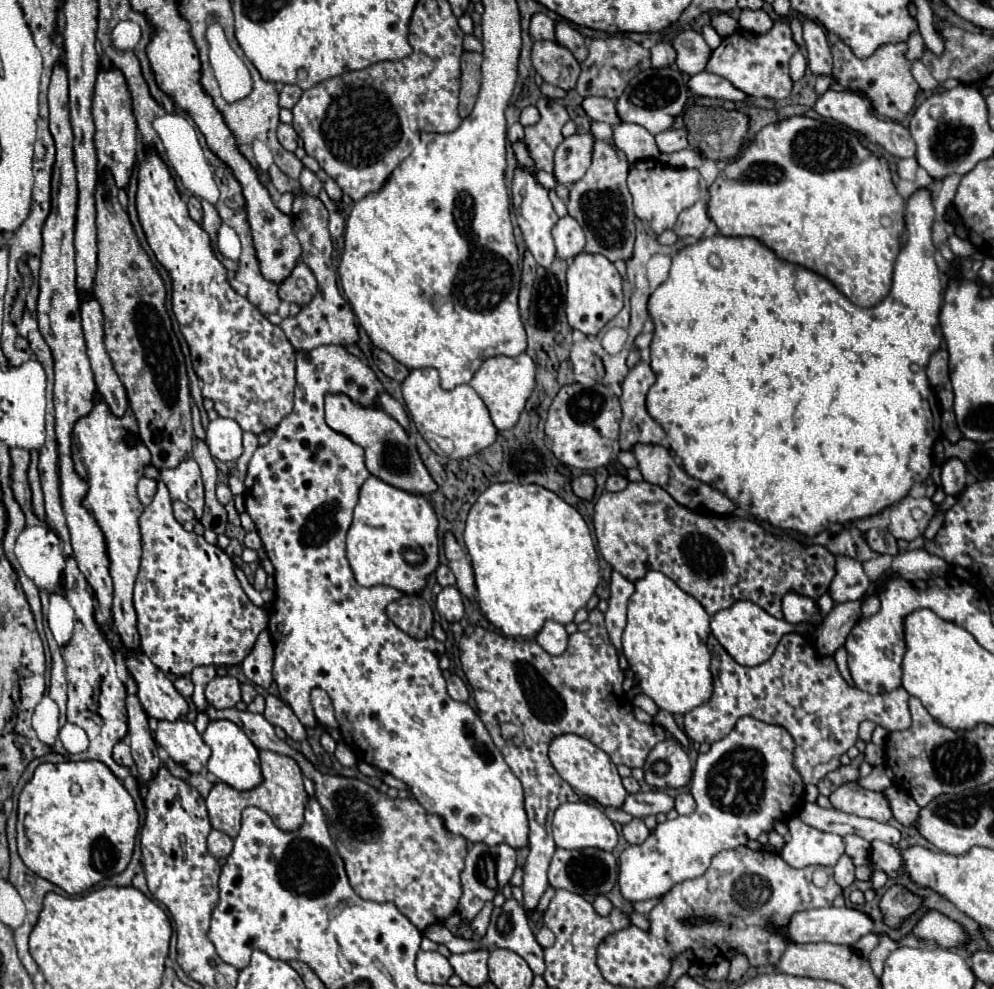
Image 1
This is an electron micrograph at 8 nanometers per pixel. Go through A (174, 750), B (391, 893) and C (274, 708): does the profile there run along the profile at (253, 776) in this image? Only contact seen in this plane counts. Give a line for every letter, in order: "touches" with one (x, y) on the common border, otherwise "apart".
A: touches (209, 749)
B: touches (241, 729)
C: apart

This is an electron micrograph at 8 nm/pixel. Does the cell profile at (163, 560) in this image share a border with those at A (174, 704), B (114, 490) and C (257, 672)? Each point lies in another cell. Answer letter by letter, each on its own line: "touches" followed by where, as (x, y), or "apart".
A: touches (156, 665)
B: touches (135, 580)
C: touches (252, 647)

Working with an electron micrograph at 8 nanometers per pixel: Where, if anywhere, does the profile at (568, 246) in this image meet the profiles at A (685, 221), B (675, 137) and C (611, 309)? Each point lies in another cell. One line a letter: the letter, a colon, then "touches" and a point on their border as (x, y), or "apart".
A: apart
B: apart
C: touches (575, 256)

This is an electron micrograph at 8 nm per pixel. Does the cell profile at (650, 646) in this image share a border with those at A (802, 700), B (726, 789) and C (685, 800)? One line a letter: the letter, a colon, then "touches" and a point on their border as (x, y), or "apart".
A: touches (712, 685)
B: apart
C: apart

